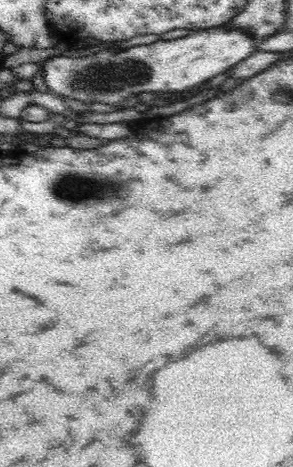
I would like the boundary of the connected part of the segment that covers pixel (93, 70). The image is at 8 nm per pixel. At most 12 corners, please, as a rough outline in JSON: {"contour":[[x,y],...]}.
{"contour":[[226,25],[40,64],[48,91],[115,112],[257,52]]}

